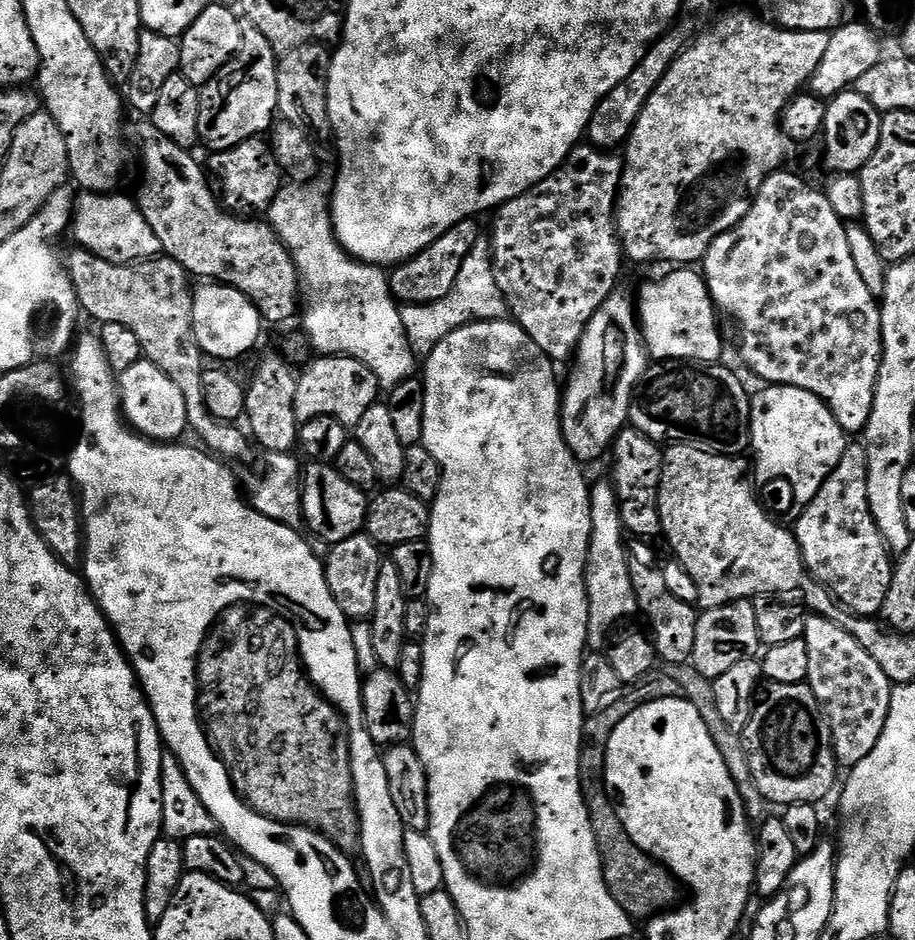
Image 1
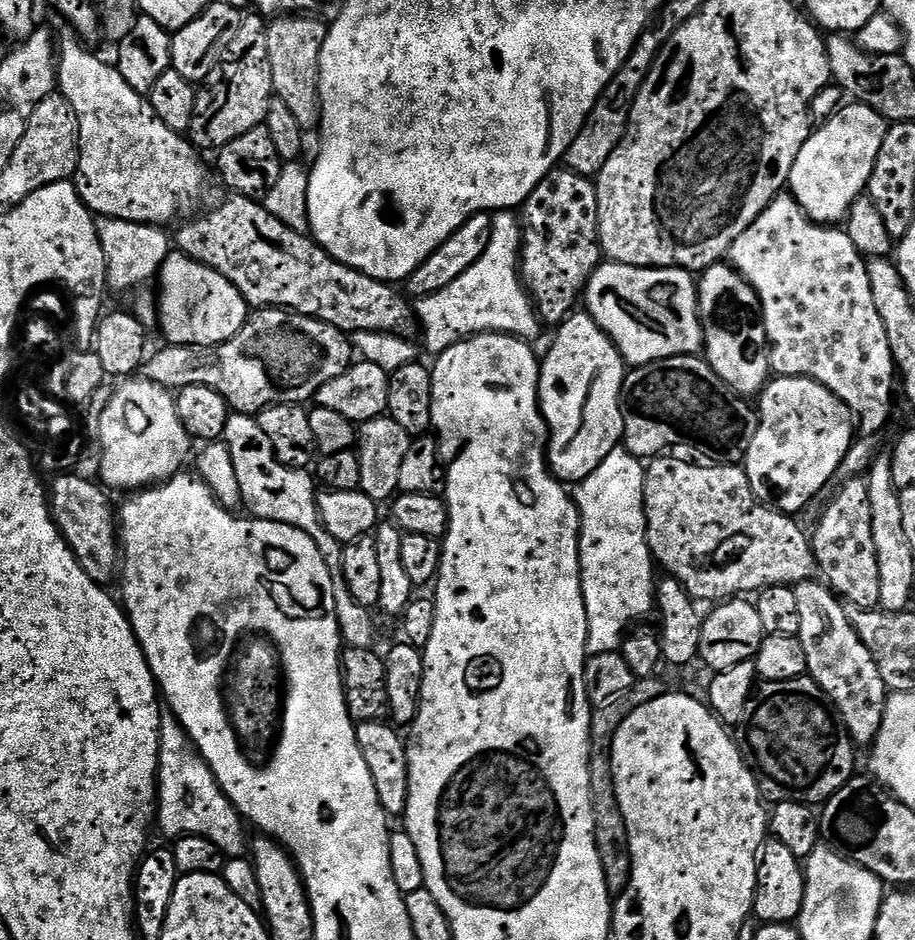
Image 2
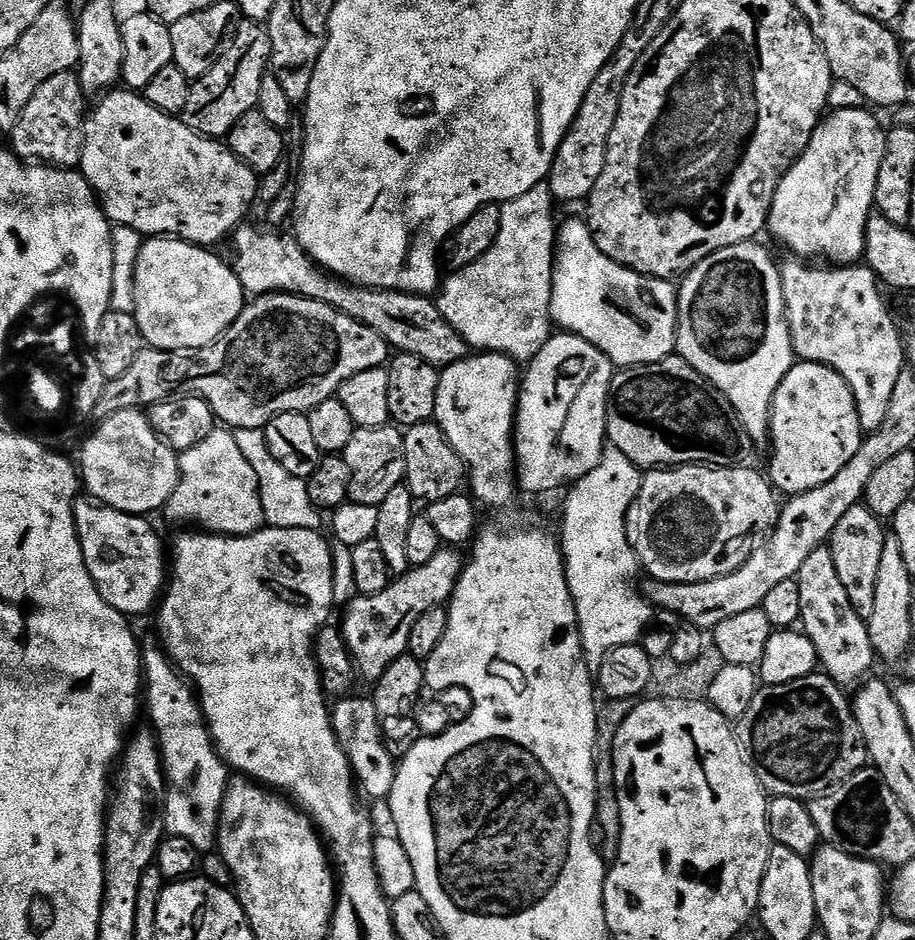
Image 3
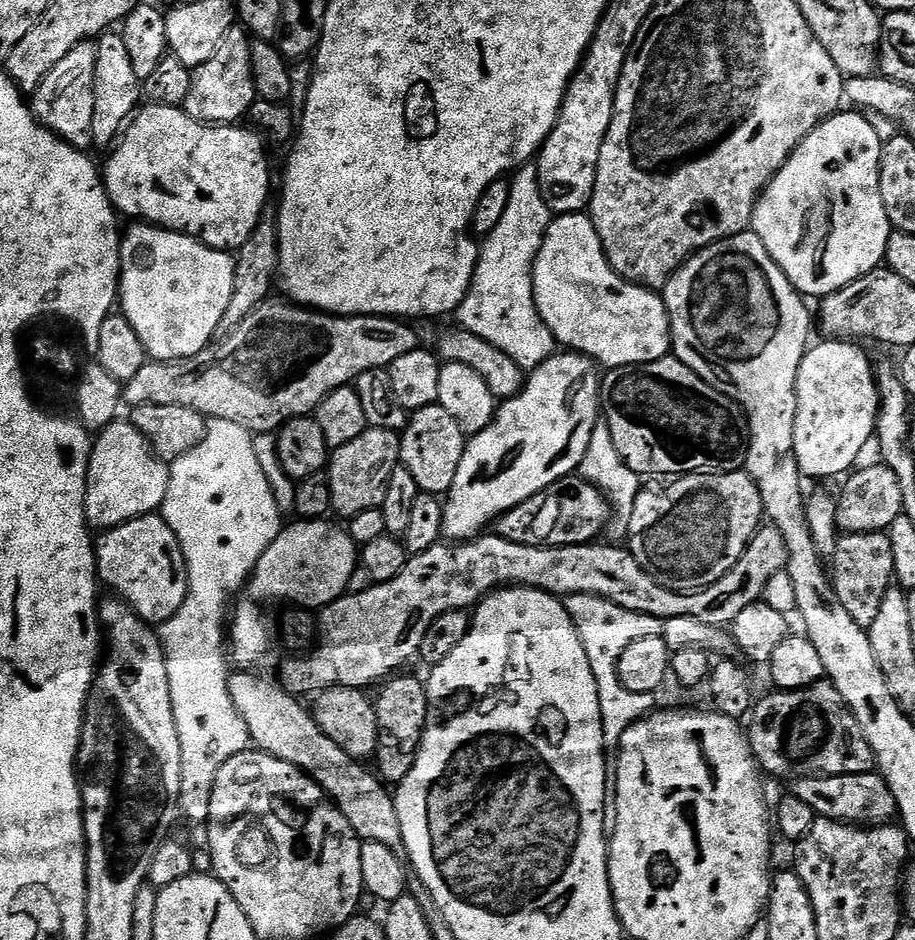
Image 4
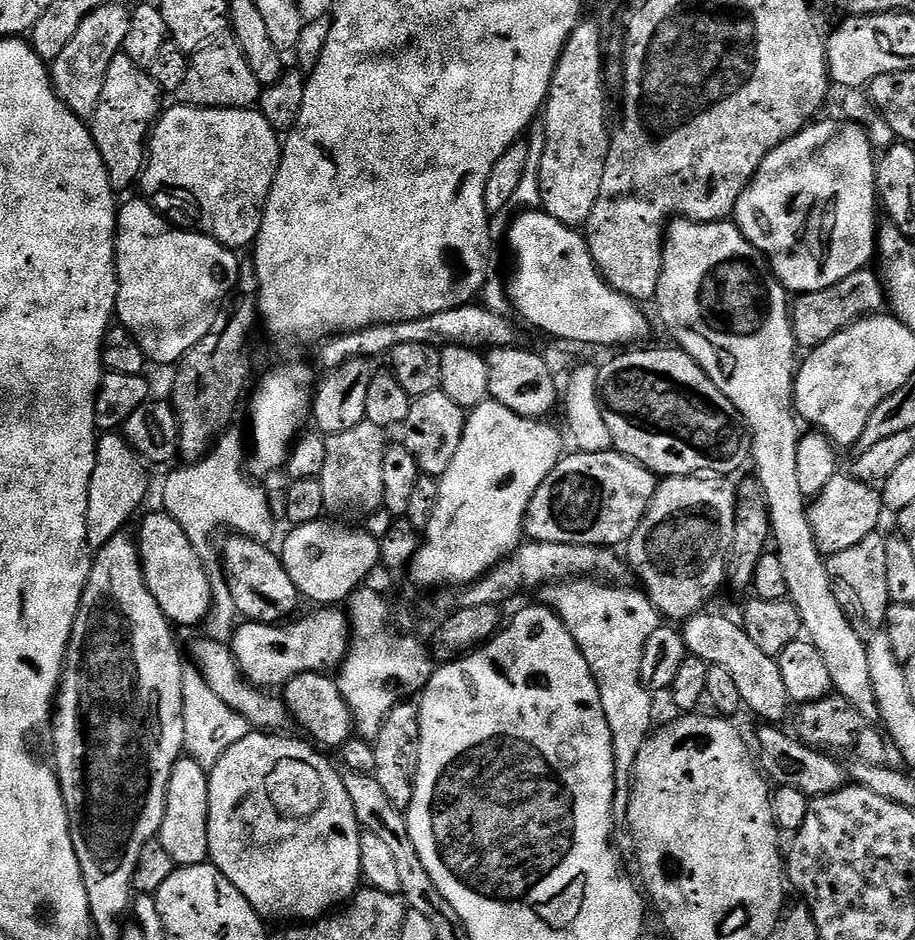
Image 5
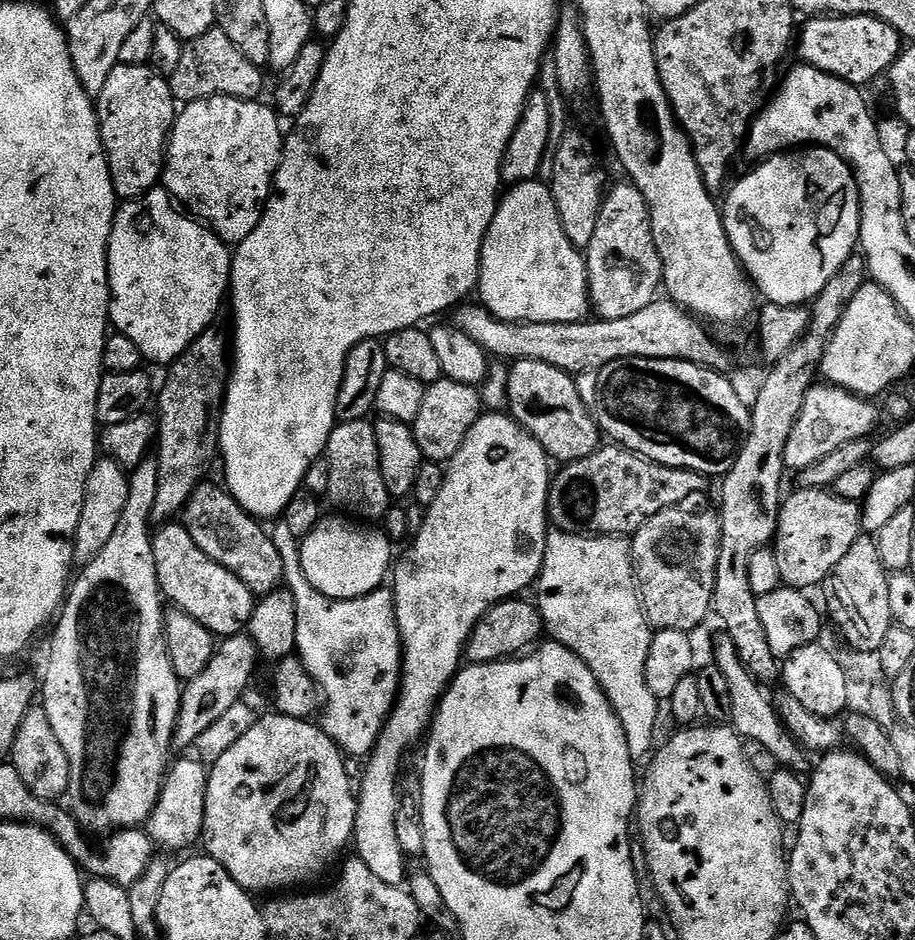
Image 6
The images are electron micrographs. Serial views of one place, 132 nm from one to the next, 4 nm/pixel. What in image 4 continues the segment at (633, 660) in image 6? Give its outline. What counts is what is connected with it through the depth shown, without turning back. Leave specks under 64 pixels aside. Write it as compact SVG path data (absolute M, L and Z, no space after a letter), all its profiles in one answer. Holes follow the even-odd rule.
M570 596L563 601L563 606L578 630L578 638L582 638L582 650L586 650L594 682L598 682L598 706L602 710L604 747L608 750L619 749L622 734L626 734L626 730L630 730L634 722L649 715L656 708L656 704L652 693L638 694L622 686L618 678L618 658L622 658L630 642L638 642L638 638L661 635L664 621L655 620L646 614L622 610L622 606L604 600L601 596Z

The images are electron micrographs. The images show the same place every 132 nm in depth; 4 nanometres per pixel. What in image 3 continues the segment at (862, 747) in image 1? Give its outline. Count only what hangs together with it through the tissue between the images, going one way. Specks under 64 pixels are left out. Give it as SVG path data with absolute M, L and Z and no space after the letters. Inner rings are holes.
M831 547L814 550L814 554L806 558L795 580L802 597L799 627L810 638L810 642L814 642L819 667L841 688L855 689L869 675L867 672L872 668L874 653L868 625L854 610L854 606L850 606L850 598L846 598L846 589L838 579Z

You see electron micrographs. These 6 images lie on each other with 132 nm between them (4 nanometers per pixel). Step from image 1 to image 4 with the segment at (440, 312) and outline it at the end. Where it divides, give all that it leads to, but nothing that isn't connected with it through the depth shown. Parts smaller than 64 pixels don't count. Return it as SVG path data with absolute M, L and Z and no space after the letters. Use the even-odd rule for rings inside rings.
M529 162L516 169L508 189L510 202L506 202L506 211L498 226L494 226L490 235L483 237L474 278L454 316L460 319L457 320L459 327L470 334L478 334L478 338L486 338L486 342L510 354L519 368L531 370L542 366L542 362L558 351L554 334L538 314L532 281L534 262L538 258L538 250L542 250L554 213L546 206L546 198L542 198L535 163Z

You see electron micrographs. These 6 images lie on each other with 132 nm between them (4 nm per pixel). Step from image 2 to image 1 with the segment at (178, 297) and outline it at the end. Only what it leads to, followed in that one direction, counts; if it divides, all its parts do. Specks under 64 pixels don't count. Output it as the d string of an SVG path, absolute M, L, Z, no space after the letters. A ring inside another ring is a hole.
M204 282L193 293L195 310L196 340L200 343L200 351L205 357L216 362L236 360L244 356L260 340L260 324L262 317L255 304L237 288L219 282Z

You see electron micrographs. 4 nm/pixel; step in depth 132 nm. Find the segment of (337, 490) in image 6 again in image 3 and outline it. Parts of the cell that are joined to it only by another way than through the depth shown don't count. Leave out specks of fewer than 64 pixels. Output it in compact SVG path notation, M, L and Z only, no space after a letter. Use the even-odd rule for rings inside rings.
M391 423L380 428L357 428L342 453L346 467L350 470L349 501L362 506L378 506L394 490L394 486L405 483L406 454L404 432Z

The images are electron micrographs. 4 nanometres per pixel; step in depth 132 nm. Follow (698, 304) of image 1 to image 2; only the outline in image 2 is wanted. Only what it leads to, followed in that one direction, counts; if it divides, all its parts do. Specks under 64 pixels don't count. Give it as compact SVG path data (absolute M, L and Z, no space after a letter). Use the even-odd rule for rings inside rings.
M611 262L601 263L594 270L594 274L588 280L584 288L582 304L586 311L594 318L594 322L614 342L614 346L624 356L625 365L639 366L642 364L653 364L655 360L665 360L671 356L690 356L699 353L704 347L704 327L700 325L700 311L698 310L698 298L696 297L697 281L693 273L686 268L635 268L625 264L614 264Z

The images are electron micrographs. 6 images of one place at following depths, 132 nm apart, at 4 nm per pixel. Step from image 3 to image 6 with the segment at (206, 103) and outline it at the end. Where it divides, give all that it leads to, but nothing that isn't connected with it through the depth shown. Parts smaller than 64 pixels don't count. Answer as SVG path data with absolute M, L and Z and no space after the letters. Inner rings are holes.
M213 28L212 31L202 34L202 38L194 38L187 41L182 50L182 59L178 62L178 70L170 78L172 94L180 102L191 102L193 100L205 100L211 96L233 96L239 100L260 100L260 91L264 88L264 75L261 69L254 66L222 34L220 28Z

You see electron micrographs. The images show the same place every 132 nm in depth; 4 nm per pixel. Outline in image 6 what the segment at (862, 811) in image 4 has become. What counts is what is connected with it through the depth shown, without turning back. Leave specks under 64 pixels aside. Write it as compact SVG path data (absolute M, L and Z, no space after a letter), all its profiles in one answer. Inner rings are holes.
M723 634L717 636L716 649L713 650L711 659L718 666L718 670L722 670L730 689L731 727L736 735L748 742L753 740L758 747L765 748L777 760L775 763L779 767L789 768L797 774L807 773L810 768L809 753L784 727L777 705L764 693L765 685L752 676L750 670L746 670L746 666L742 666L742 658L738 658L738 646L734 646L734 638Z

